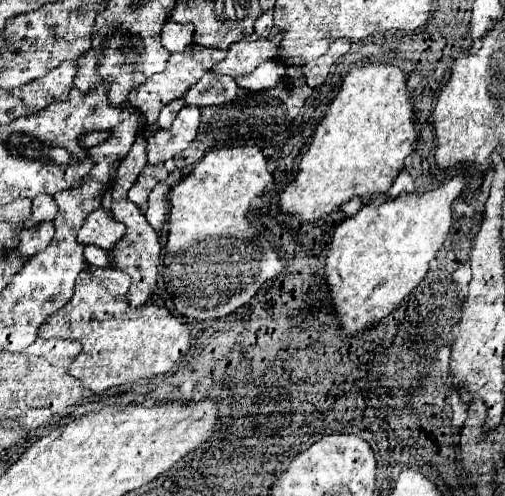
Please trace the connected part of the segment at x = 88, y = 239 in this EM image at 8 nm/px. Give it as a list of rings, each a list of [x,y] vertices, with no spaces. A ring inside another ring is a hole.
[[[103,207],[95,209],[83,223],[77,233],[77,241],[83,245],[97,245],[105,251],[111,251],[119,239],[125,235],[125,225],[115,221]]]

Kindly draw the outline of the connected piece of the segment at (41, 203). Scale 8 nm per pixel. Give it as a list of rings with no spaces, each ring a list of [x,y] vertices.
[[[37,195],[33,199],[33,213],[25,221],[25,227],[33,227],[41,221],[53,221],[57,215],[57,203],[51,195]]]

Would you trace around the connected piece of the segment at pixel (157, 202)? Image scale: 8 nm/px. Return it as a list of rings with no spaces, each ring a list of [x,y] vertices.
[[[161,181],[149,195],[149,201],[147,201],[147,211],[145,211],[145,217],[147,221],[151,223],[151,227],[161,235],[161,229],[167,221],[167,213],[169,213],[169,185],[165,181]]]

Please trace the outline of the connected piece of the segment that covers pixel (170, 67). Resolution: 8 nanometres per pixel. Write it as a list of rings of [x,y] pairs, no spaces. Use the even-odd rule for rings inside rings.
[[[191,45],[191,49],[185,49],[183,53],[173,53],[169,57],[165,71],[153,75],[153,79],[147,79],[145,85],[141,85],[141,87],[137,87],[137,91],[129,93],[129,103],[133,103],[133,107],[137,107],[141,115],[145,115],[147,123],[153,125],[153,123],[157,123],[157,117],[159,117],[159,111],[163,105],[171,103],[173,99],[181,99],[185,95],[185,91],[189,91],[203,77],[203,73],[211,71],[213,65],[219,63],[219,59],[225,59],[225,55],[227,55],[227,51],[223,51],[223,49],[209,49],[209,47],[201,47],[201,45]]]

